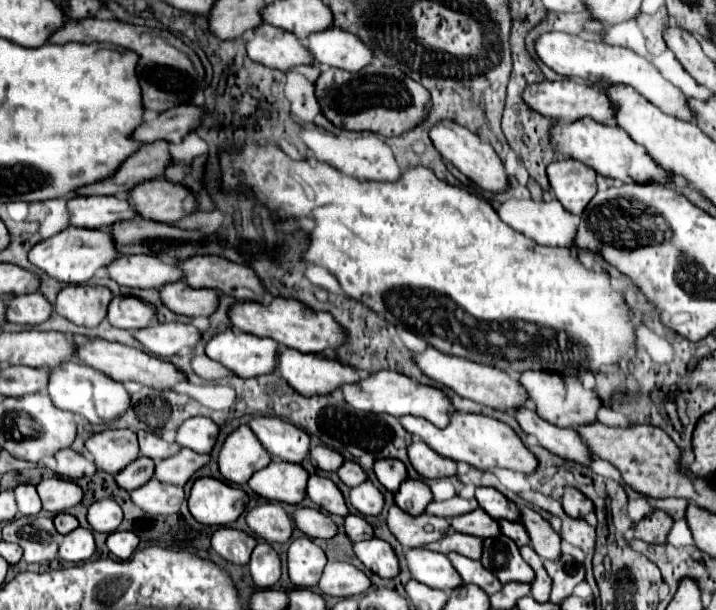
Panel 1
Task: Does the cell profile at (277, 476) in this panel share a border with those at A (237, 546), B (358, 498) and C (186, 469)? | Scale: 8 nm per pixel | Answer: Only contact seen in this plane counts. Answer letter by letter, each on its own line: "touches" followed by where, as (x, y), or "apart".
A: apart
B: apart
C: apart

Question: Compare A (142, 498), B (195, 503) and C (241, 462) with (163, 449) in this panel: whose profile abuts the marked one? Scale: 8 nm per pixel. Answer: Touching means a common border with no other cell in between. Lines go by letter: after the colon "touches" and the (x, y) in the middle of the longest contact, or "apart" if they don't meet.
A: apart
B: apart
C: apart

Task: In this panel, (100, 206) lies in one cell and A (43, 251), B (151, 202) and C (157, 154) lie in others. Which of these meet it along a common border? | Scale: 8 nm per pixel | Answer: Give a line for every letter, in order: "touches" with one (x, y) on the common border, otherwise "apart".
A: touches (88, 227)
B: touches (131, 206)
C: touches (103, 195)

